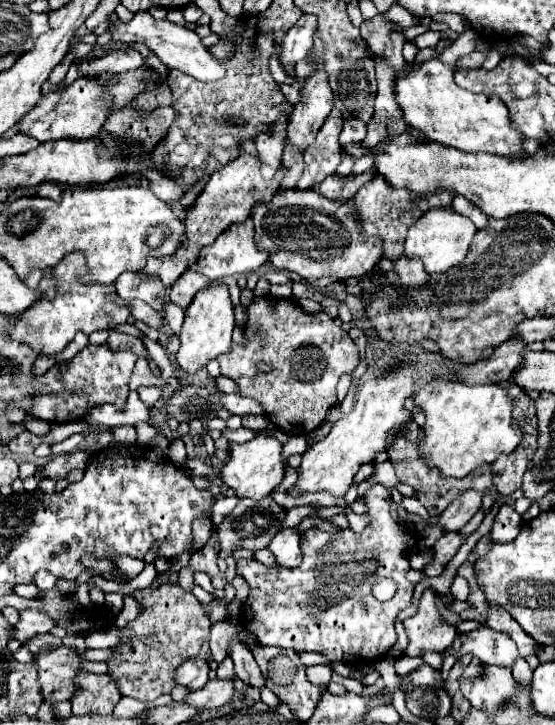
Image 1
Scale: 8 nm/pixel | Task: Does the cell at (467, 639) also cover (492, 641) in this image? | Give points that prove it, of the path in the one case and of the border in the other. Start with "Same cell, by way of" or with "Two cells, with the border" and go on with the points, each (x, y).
Same cell, by way of (480, 644)

